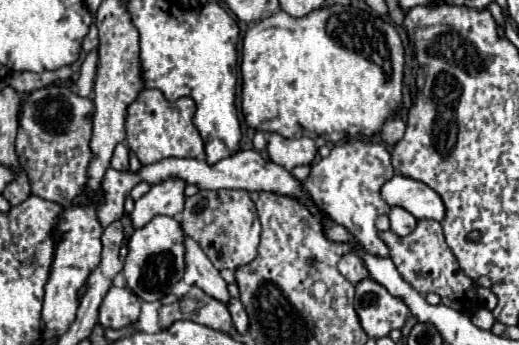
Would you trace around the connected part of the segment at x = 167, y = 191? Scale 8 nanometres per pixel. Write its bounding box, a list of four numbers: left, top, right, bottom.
[130,178,186,228]

